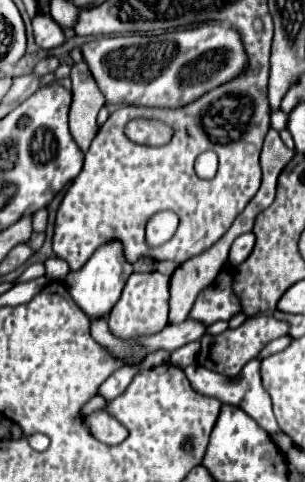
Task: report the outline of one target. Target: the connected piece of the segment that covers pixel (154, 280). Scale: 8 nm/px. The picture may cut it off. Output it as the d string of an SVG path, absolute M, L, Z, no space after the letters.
M159 271L131 273L123 287L119 303L115 303L109 313L111 333L123 341L159 333L165 327L165 321L169 321L169 279L169 275L163 275Z

